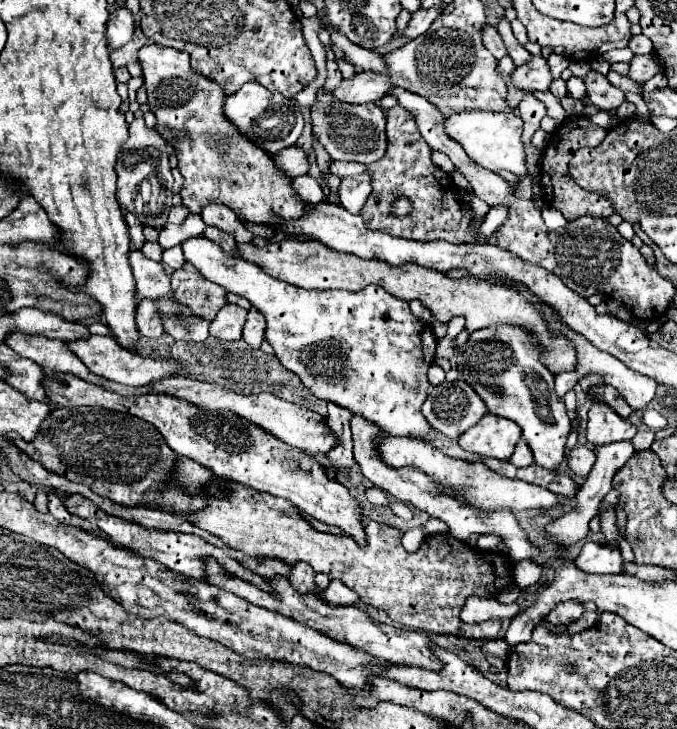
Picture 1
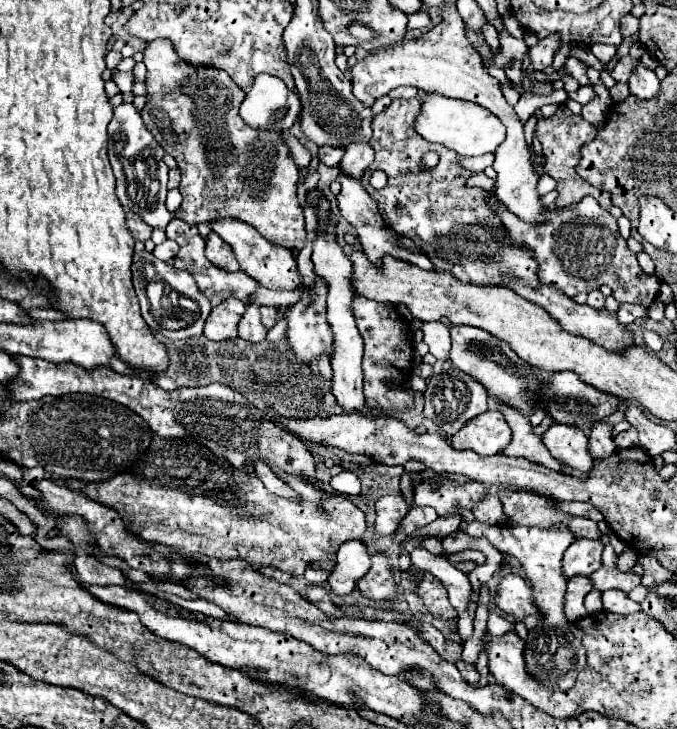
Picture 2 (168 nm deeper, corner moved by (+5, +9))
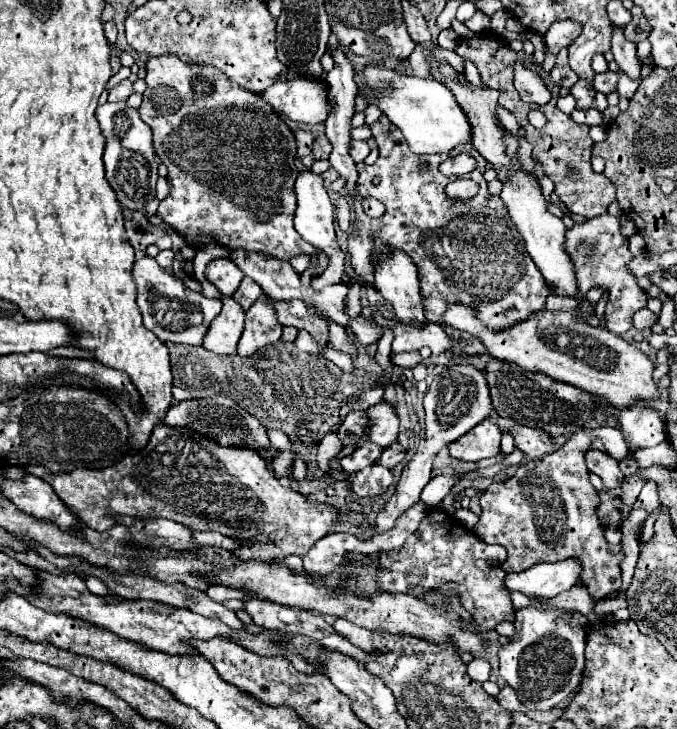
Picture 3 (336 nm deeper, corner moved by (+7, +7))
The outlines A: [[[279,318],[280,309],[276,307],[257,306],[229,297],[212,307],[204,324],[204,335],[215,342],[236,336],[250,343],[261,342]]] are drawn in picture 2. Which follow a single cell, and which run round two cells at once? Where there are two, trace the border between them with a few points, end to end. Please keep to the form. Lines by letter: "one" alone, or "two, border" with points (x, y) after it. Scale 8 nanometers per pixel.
A: two, border (248, 303), (237, 322), (238, 335)

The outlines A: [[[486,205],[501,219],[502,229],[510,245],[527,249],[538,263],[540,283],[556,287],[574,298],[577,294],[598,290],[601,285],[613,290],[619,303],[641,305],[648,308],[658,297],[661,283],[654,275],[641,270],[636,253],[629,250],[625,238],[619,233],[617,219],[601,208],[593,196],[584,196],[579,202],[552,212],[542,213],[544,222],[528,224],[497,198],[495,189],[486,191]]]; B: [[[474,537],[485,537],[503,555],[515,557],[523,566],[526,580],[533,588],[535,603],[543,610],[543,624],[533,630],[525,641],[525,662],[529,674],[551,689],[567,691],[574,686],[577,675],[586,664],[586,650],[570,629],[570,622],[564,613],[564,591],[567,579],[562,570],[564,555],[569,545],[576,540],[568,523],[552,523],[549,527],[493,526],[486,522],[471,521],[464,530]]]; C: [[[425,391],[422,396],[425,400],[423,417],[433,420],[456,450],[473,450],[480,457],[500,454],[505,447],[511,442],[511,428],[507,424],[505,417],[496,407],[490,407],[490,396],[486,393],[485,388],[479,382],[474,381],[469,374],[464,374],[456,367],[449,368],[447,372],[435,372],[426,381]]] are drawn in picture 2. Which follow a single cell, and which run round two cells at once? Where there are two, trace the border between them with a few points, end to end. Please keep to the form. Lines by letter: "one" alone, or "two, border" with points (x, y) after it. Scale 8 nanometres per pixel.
A: one
B: one
C: two, border (490, 407), (471, 418), (459, 430), (448, 437)

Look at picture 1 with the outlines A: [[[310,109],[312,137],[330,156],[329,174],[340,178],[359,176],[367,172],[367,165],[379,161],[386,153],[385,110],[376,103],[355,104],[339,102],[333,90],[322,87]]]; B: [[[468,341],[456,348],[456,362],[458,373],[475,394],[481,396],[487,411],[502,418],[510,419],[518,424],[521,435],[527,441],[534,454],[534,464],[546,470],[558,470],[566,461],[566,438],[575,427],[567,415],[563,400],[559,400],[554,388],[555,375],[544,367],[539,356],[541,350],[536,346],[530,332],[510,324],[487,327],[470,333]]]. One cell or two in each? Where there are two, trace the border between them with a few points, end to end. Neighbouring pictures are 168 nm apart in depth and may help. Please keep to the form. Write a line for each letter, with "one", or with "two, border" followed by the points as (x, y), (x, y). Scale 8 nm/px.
A: two, border (331, 162), (336, 159), (357, 161), (362, 162), (366, 166)
B: one

